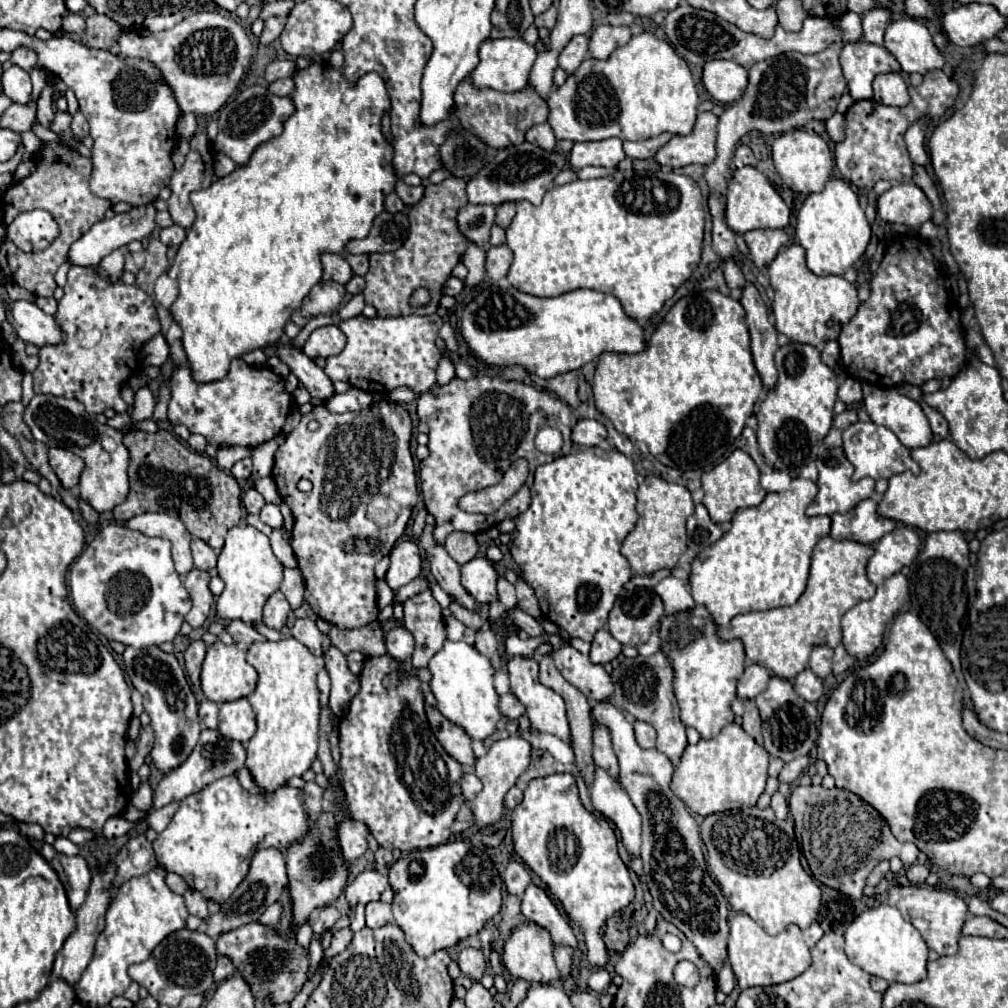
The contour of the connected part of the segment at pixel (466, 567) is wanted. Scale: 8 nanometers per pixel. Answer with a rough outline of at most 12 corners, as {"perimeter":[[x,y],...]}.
{"perimeter":[[487,558],[461,566],[461,584],[479,602],[497,598],[497,572]]}

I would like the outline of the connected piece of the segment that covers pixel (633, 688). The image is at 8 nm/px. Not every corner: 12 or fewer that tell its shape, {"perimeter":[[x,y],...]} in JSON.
{"perimeter":[[661,652],[621,656],[613,704],[657,730],[677,766],[687,746]]}

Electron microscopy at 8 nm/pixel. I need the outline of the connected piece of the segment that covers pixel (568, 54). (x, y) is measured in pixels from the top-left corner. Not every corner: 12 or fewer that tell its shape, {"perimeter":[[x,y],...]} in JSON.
{"perimeter":[[573,36],[559,66],[573,74],[587,54],[587,36]]}

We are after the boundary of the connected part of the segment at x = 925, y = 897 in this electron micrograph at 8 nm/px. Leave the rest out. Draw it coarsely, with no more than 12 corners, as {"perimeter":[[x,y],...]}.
{"perimeter":[[891,886],[889,906],[939,956],[959,950],[969,914],[961,896]]}

